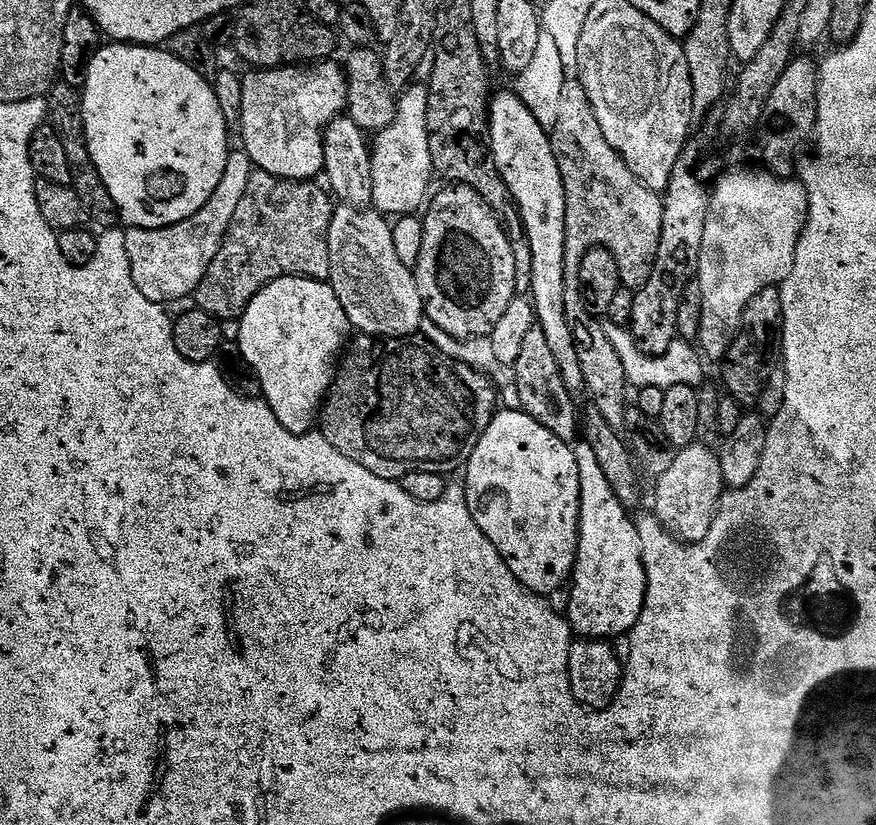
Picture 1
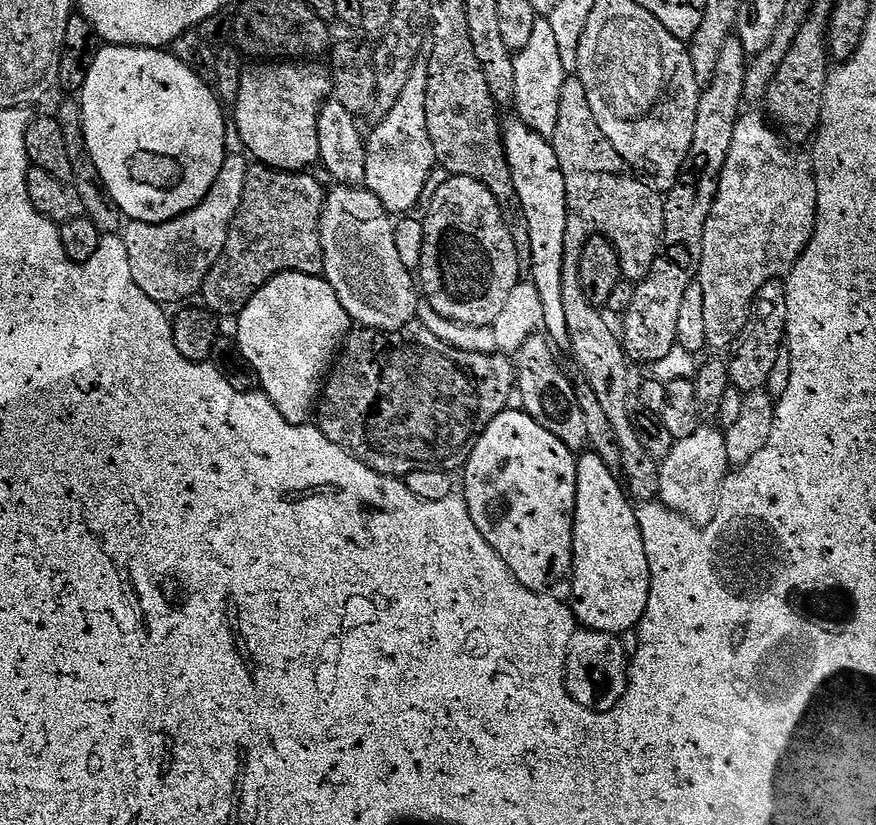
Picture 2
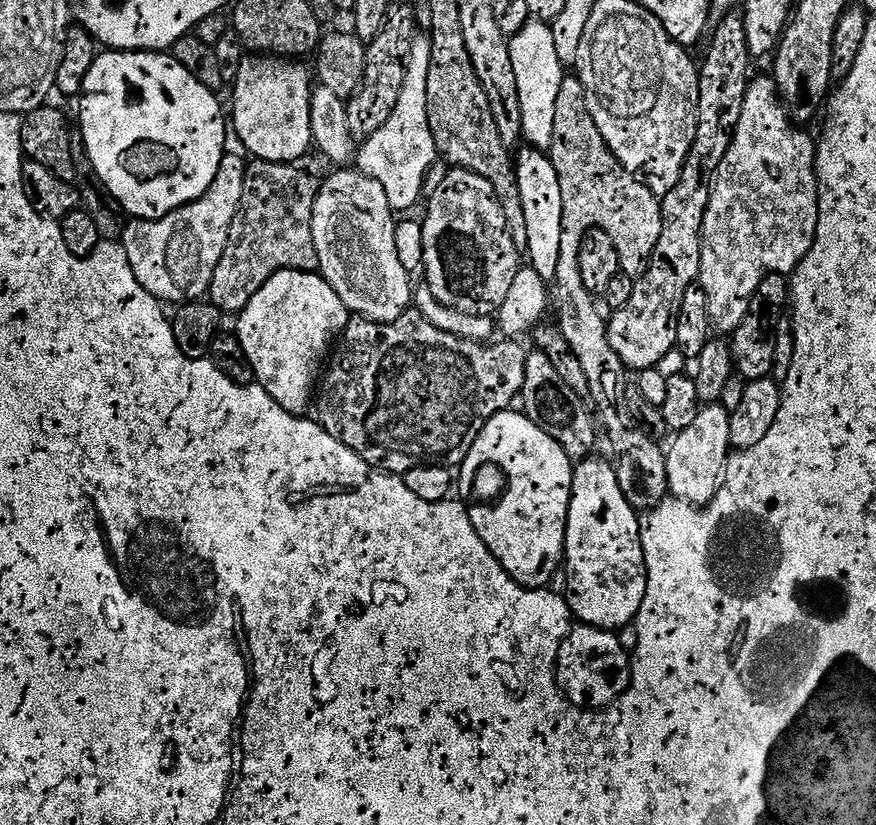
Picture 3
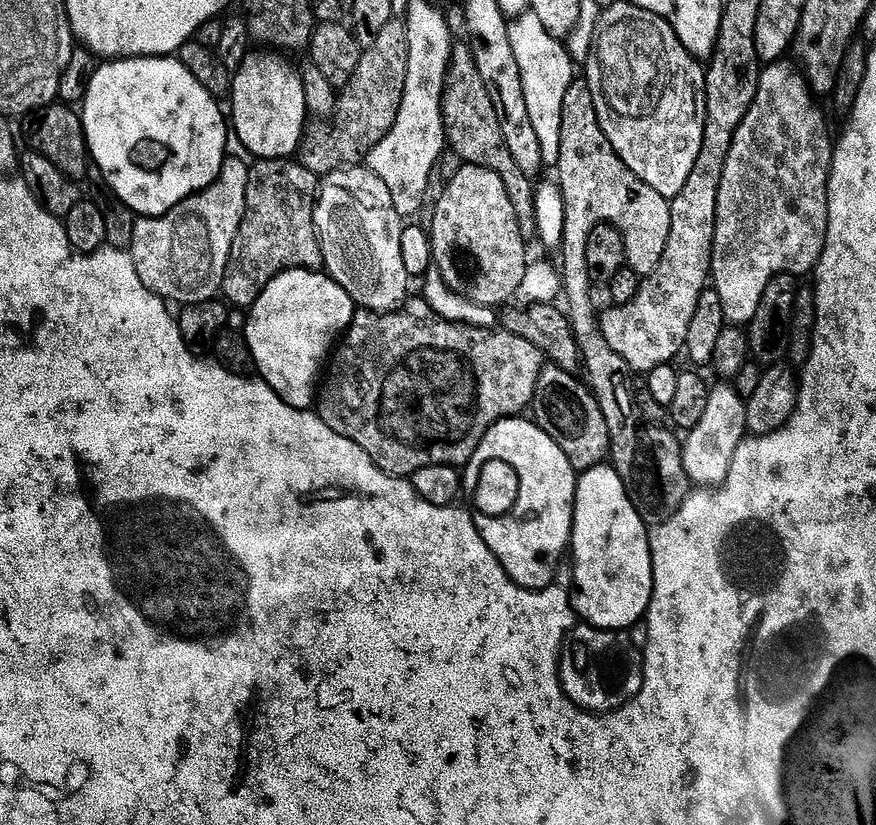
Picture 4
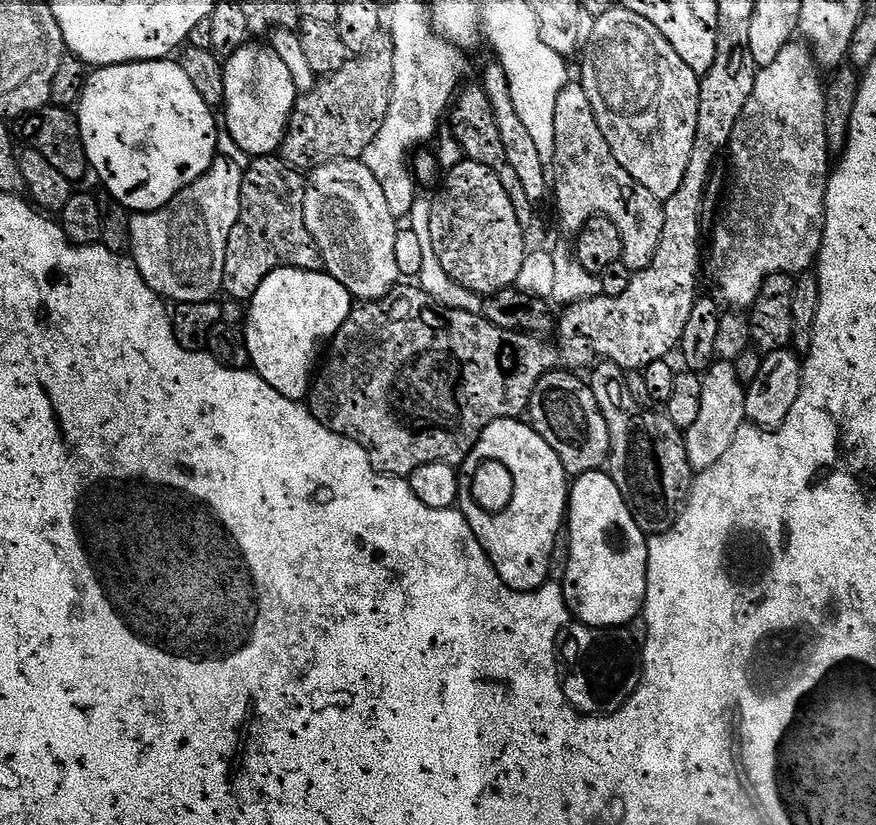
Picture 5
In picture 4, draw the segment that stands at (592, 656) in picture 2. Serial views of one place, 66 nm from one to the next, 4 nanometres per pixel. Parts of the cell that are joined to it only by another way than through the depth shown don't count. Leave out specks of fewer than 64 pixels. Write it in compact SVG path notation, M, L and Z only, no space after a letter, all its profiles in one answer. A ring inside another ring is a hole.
M583 622L573 627L560 654L560 685L578 707L593 714L616 712L642 690L644 661L627 631L607 632Z

